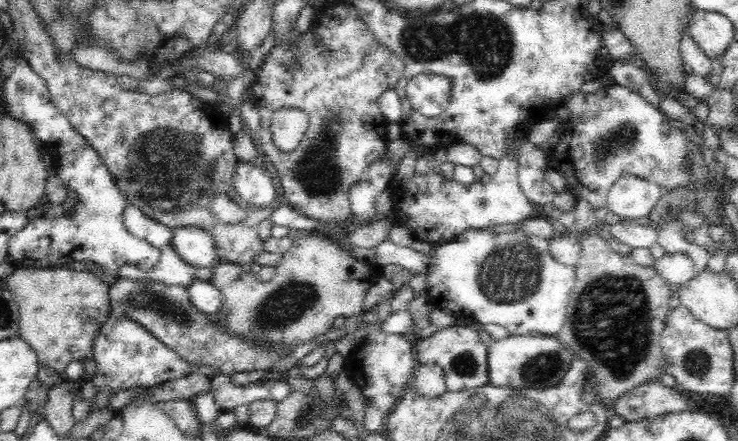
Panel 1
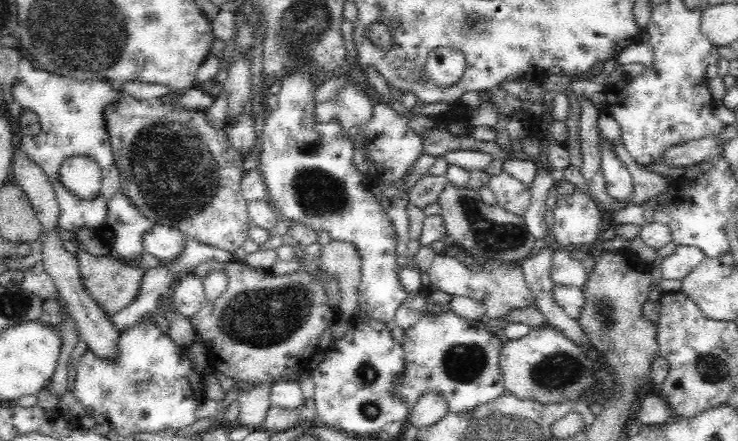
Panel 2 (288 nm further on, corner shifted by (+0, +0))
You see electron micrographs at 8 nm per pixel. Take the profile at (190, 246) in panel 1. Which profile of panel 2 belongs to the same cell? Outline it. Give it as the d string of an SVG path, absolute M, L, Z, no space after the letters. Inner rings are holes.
M154 224L150 230L142 234L144 254L150 254L162 262L170 262L172 258L178 258L180 252L184 250L184 244L186 244L186 236L180 230L168 226Z

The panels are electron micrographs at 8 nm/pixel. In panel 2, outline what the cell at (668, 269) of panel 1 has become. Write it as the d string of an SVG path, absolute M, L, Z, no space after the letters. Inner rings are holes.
M678 246L672 256L660 262L660 270L664 278L684 280L692 270L696 270L708 256L698 246Z

